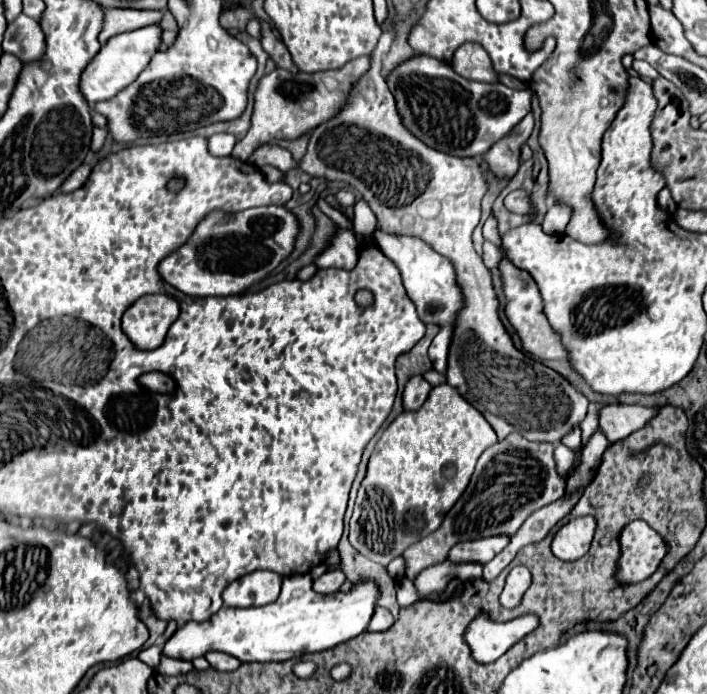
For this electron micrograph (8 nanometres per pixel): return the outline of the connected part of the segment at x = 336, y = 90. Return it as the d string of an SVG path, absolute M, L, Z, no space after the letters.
M358 57L346 63L340 69L320 71L320 73L290 73L286 69L274 69L258 81L254 91L254 111L252 111L252 127L246 136L238 141L232 155L240 161L246 161L250 153L274 139L298 139L302 133L312 131L320 123L334 117L340 107L346 103L346 97L352 85L358 81L362 73L370 67L370 57Z

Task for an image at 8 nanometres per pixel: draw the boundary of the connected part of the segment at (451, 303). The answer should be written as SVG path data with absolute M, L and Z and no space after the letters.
M376 229L372 233L372 239L378 245L378 249L388 259L392 259L396 263L396 267L400 269L402 283L406 287L408 297L416 305L416 313L418 313L420 321L434 323L434 325L440 327L438 335L432 339L432 345L428 349L428 357L432 361L432 367L438 373L444 373L446 367L448 367L448 347L450 347L450 339L452 339L452 333L454 333L456 315L464 305L464 295L462 295L462 289L456 283L454 265L450 263L450 259L442 257L426 241L422 241L414 235L390 235L390 233L384 233L384 231Z

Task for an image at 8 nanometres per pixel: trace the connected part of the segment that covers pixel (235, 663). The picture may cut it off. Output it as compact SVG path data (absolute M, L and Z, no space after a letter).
M210 651L204 655L208 659L208 663L216 669L216 671L234 671L238 669L242 663L238 659L234 659L232 655L226 655L226 653L220 653L220 651Z

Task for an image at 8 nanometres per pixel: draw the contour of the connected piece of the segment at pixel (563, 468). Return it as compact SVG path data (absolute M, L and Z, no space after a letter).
M558 443L558 445L554 447L554 459L556 459L558 473L566 475L568 467L570 467L570 465L572 465L572 461L574 461L574 451L570 451L568 447L564 447L562 443Z

